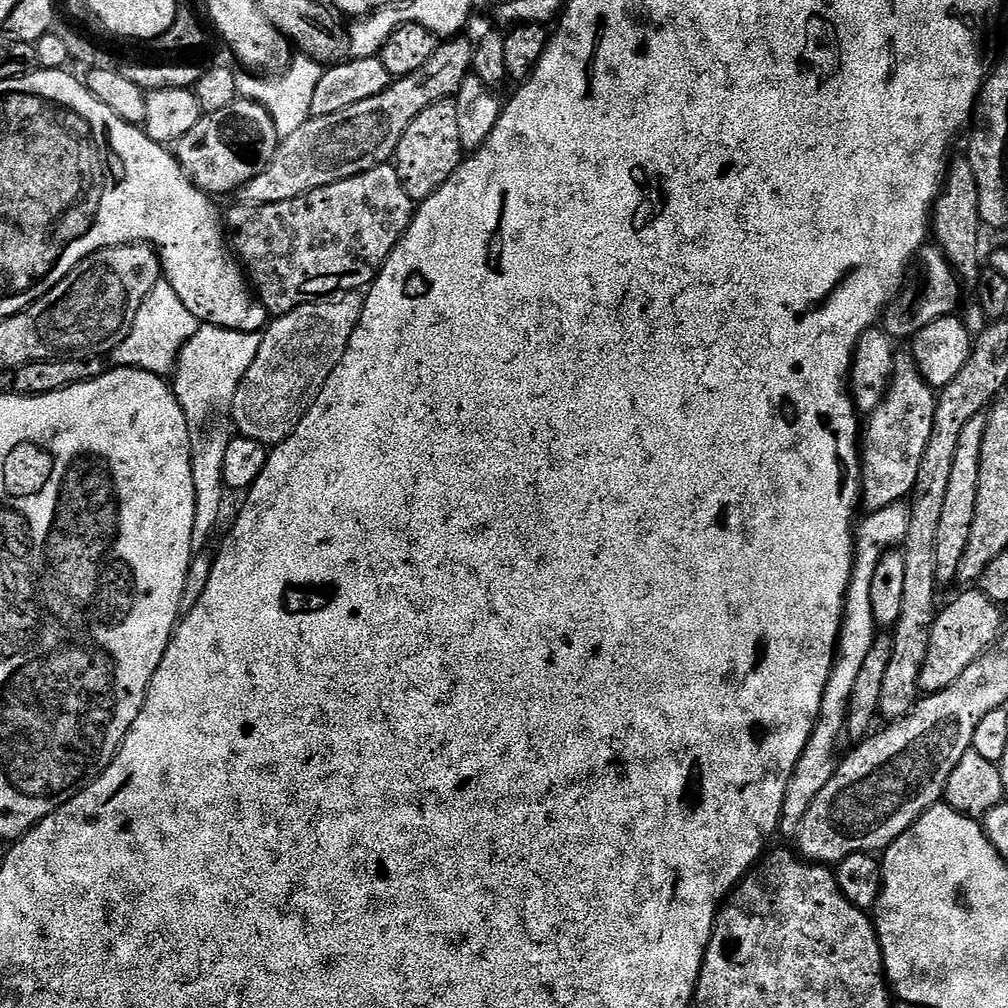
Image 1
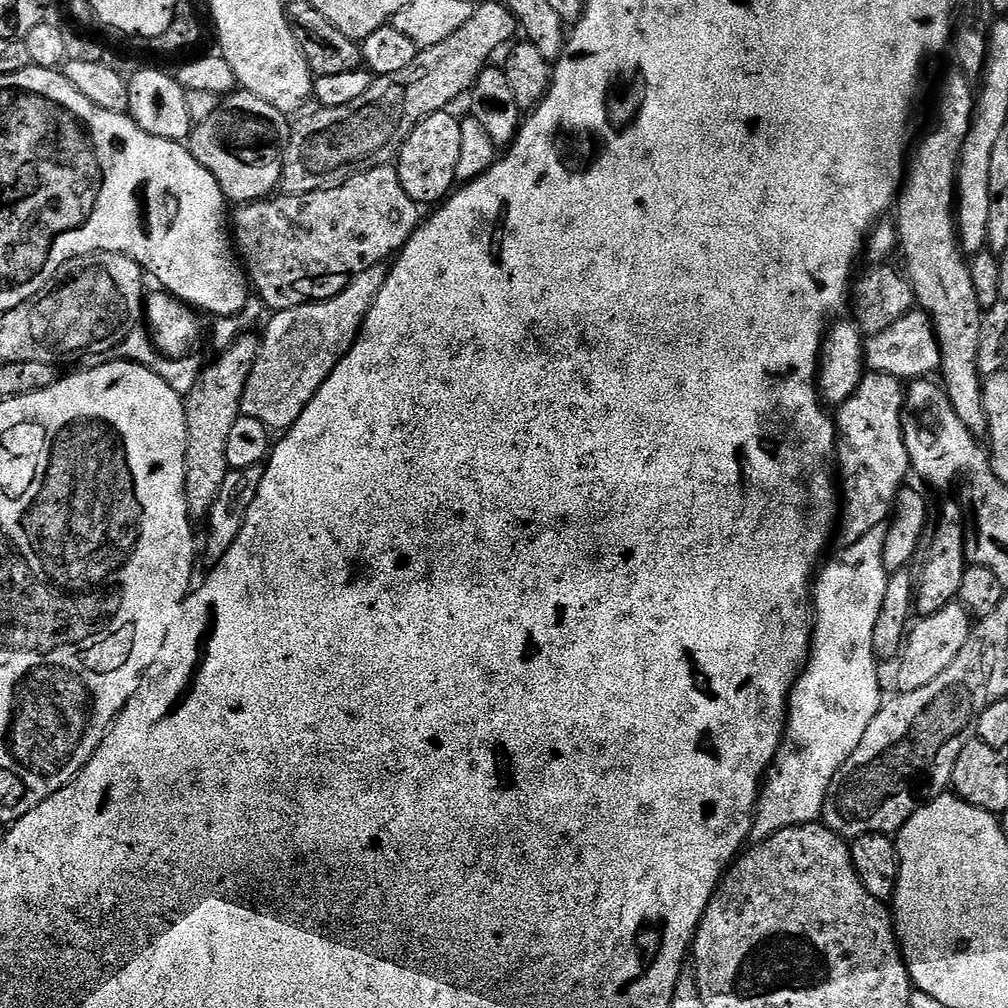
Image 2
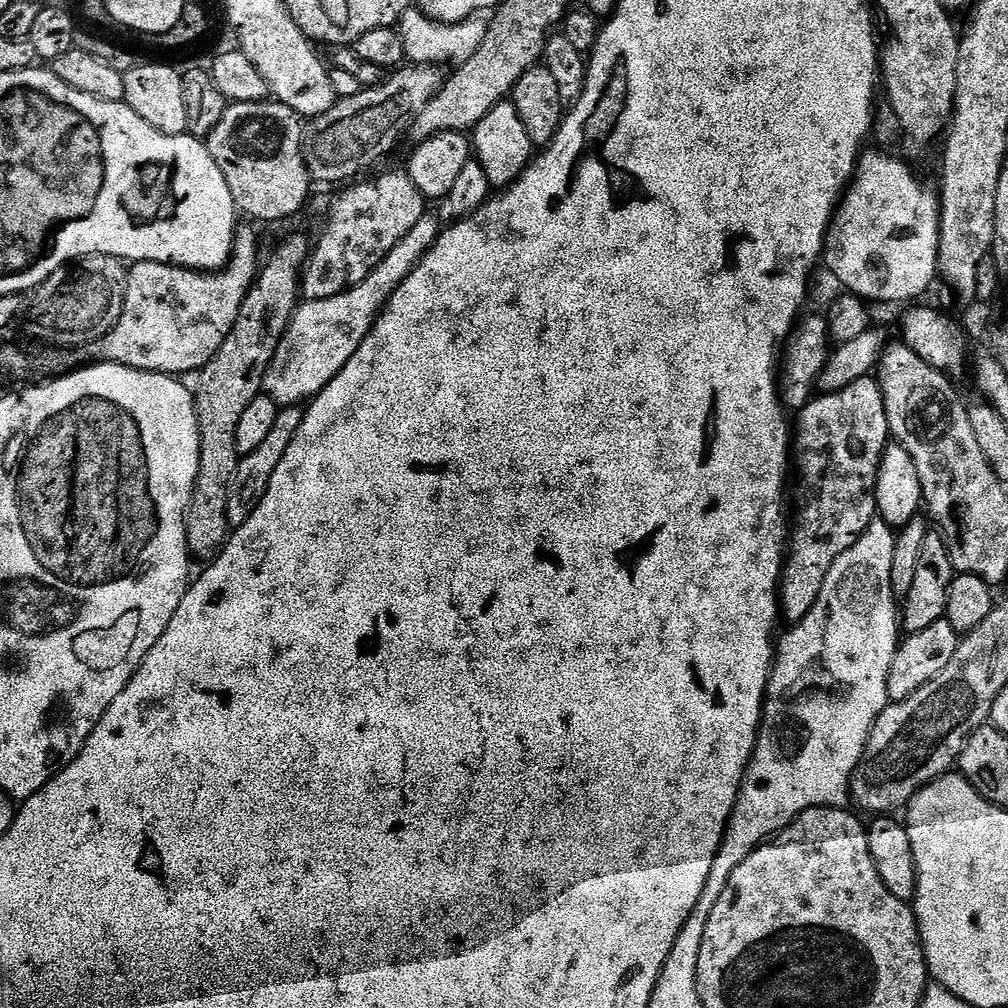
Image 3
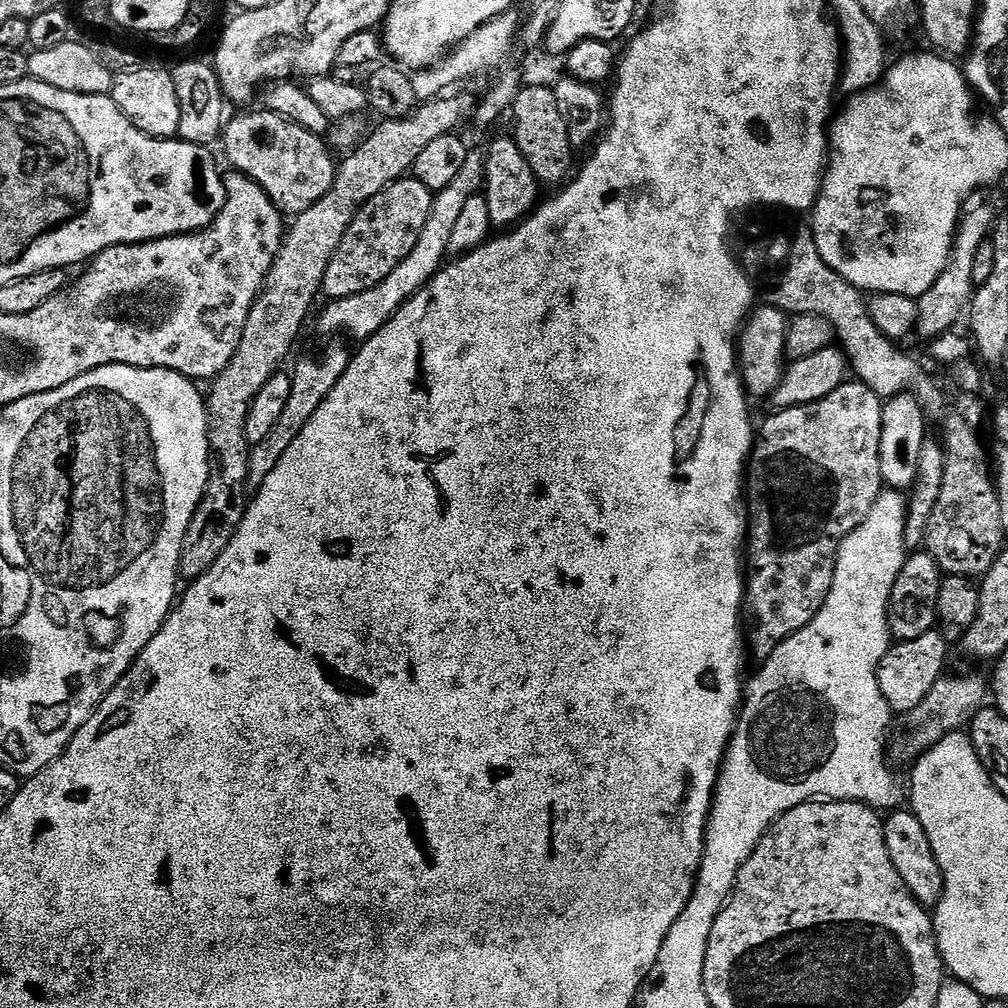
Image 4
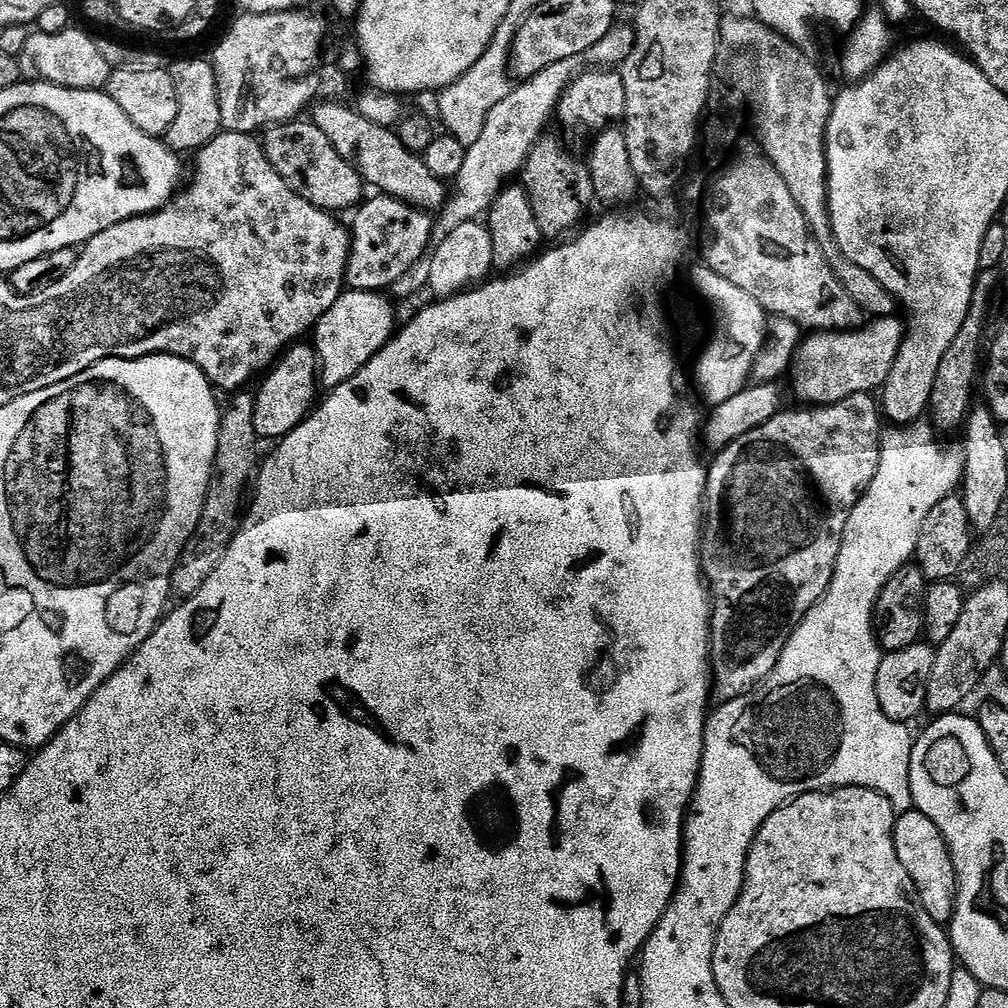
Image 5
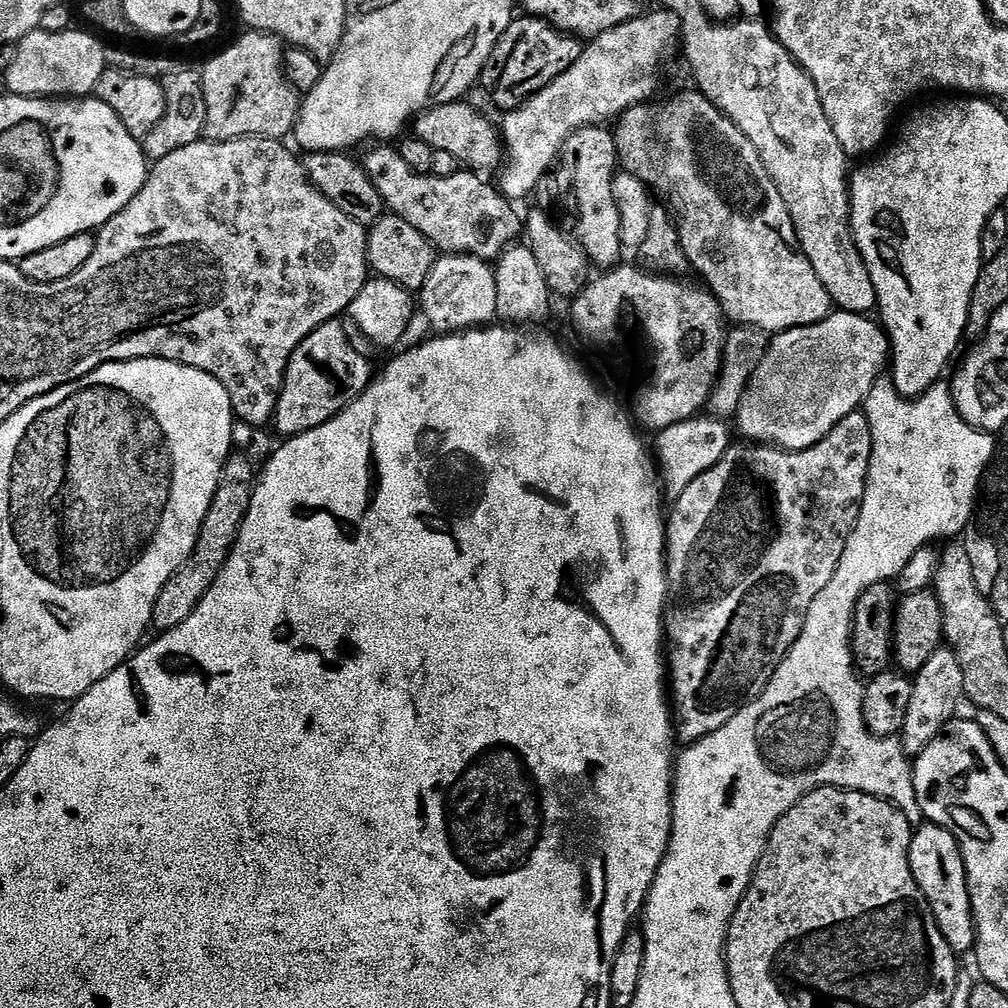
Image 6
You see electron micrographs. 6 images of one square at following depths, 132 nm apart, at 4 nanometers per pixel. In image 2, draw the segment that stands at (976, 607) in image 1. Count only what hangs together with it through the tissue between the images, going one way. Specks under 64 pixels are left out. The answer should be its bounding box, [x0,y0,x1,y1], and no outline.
[896,602,974,692]

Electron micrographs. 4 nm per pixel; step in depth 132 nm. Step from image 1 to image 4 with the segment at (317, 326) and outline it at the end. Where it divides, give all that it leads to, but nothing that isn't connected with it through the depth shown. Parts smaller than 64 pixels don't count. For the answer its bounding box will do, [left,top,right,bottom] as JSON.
[320,150,484,342]

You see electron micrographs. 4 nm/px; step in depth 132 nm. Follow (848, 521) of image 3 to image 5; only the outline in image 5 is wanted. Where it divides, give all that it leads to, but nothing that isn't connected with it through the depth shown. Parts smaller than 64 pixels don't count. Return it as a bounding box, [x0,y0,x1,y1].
[700,392,882,704]

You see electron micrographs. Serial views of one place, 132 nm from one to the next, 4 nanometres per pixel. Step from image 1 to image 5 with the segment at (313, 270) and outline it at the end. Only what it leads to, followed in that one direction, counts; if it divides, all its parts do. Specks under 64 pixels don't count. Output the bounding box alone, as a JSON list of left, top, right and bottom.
[346,195,434,292]

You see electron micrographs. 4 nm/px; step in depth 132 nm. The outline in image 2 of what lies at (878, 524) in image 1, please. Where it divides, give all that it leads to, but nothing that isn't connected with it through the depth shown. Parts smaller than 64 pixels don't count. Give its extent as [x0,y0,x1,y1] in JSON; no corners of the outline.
[752,524,890,842]

